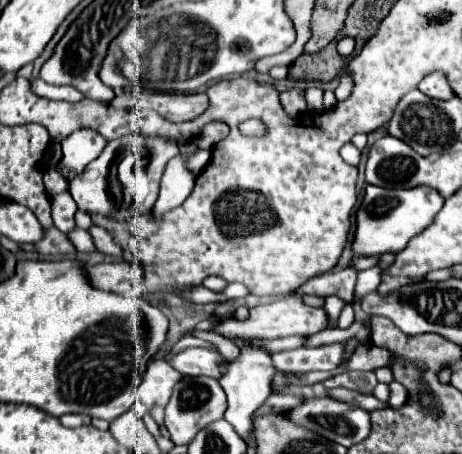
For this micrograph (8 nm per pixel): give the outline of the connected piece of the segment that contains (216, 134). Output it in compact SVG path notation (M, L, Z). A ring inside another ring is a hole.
M209 122L201 132L201 148L211 150L217 142L221 142L229 134L229 126L225 122Z

